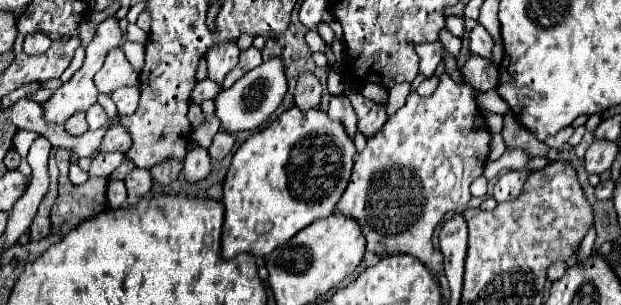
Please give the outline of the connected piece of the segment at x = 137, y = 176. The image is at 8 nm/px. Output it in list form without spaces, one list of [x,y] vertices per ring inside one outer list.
[[[134,168],[126,178],[126,190],[128,190],[128,196],[130,198],[142,198],[150,192],[152,188],[152,174],[150,170],[144,170],[144,168]]]

